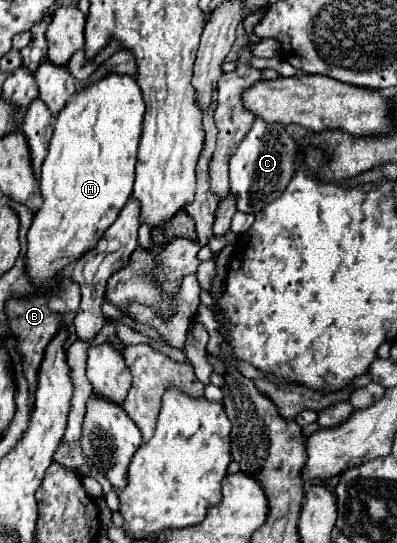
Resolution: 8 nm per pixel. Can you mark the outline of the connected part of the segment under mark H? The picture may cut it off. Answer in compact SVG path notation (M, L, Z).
M109 72L107 76L87 84L81 88L57 114L53 138L43 160L41 172L41 196L43 204L35 212L33 224L27 234L27 272L37 286L43 286L55 280L61 270L77 260L85 250L91 250L103 232L115 222L117 214L129 200L133 192L135 180L135 162L137 162L137 146L143 130L143 116L145 116L145 102L141 96L139 84L135 84L133 76Z

